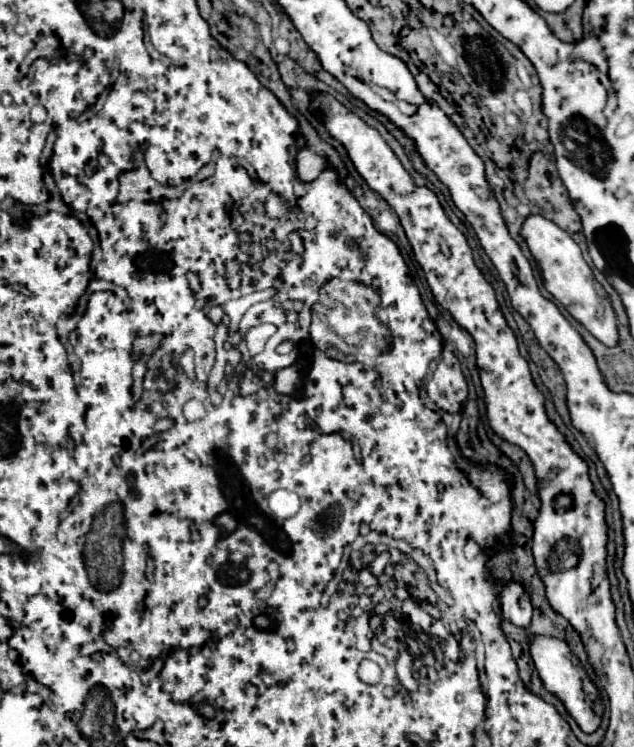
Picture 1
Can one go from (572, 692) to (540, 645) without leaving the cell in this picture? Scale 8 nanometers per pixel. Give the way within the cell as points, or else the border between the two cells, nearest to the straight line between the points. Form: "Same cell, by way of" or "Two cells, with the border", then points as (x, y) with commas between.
Same cell, by way of (555, 669)

